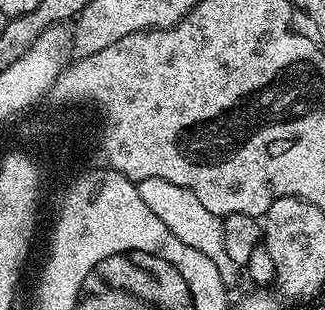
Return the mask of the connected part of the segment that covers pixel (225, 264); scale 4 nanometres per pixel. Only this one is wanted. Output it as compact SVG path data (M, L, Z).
M142 179L136 190L138 195L142 195L142 203L146 203L146 207L150 207L150 211L154 211L154 215L158 215L158 219L162 219L162 223L166 223L166 227L170 227L170 231L174 231L174 235L178 235L178 239L186 243L186 247L202 251L202 255L206 255L206 259L210 259L210 263L218 267L218 275L222 275L225 286L232 287L242 277L241 266L231 261L226 243L222 240L223 220L208 211L195 197L194 191L178 187L174 183L166 183L166 179Z

